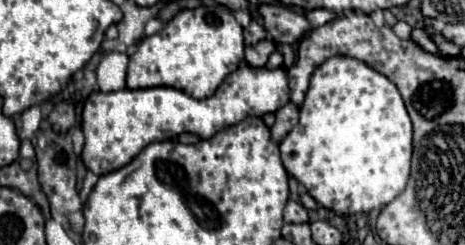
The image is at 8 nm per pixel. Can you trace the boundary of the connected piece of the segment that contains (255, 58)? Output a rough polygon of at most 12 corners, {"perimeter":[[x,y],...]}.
{"perimeter":[[261,40],[245,48],[245,60],[251,66],[265,66],[275,42]]}

